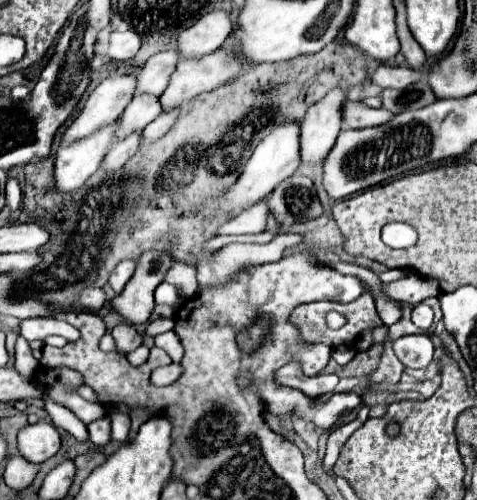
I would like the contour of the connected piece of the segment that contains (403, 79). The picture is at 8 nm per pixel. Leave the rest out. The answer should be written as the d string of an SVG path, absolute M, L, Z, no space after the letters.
M380 65L372 75L372 83L378 85L380 89L404 89L404 87L420 81L420 77L422 77L420 71L412 71L406 67Z

